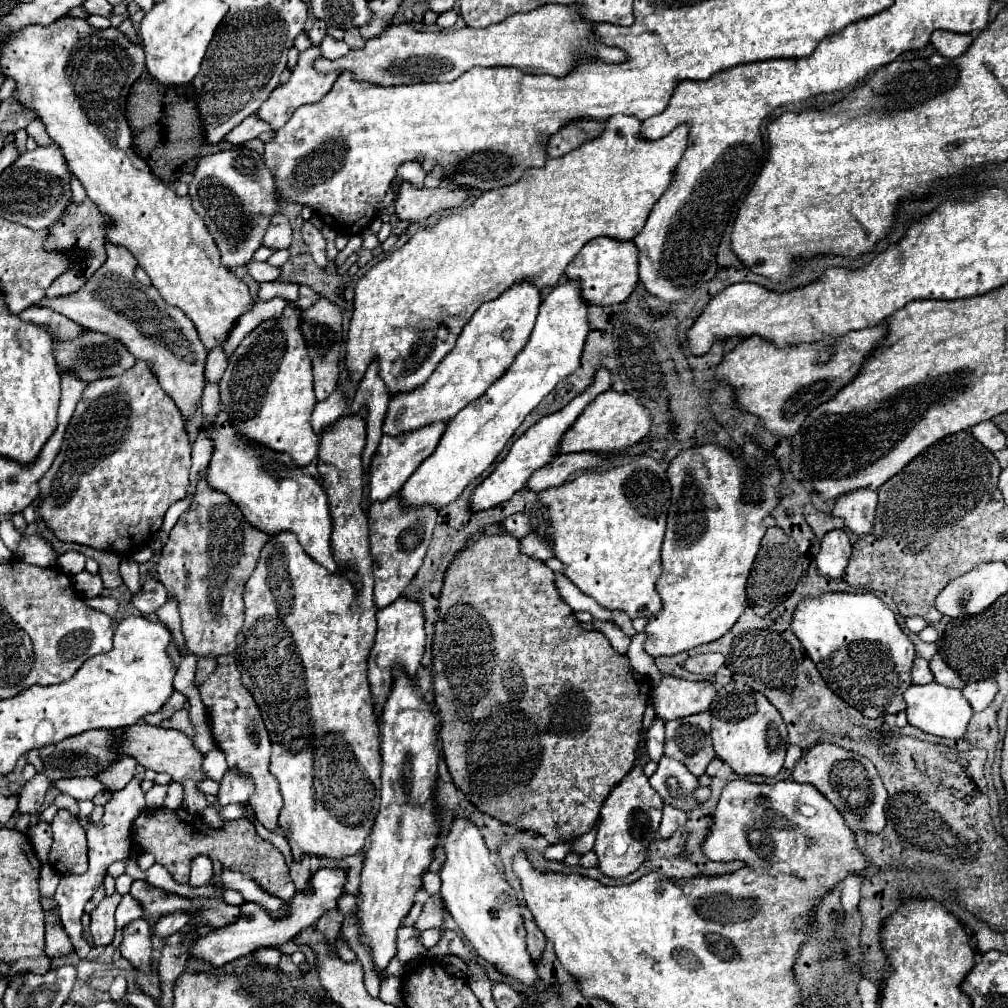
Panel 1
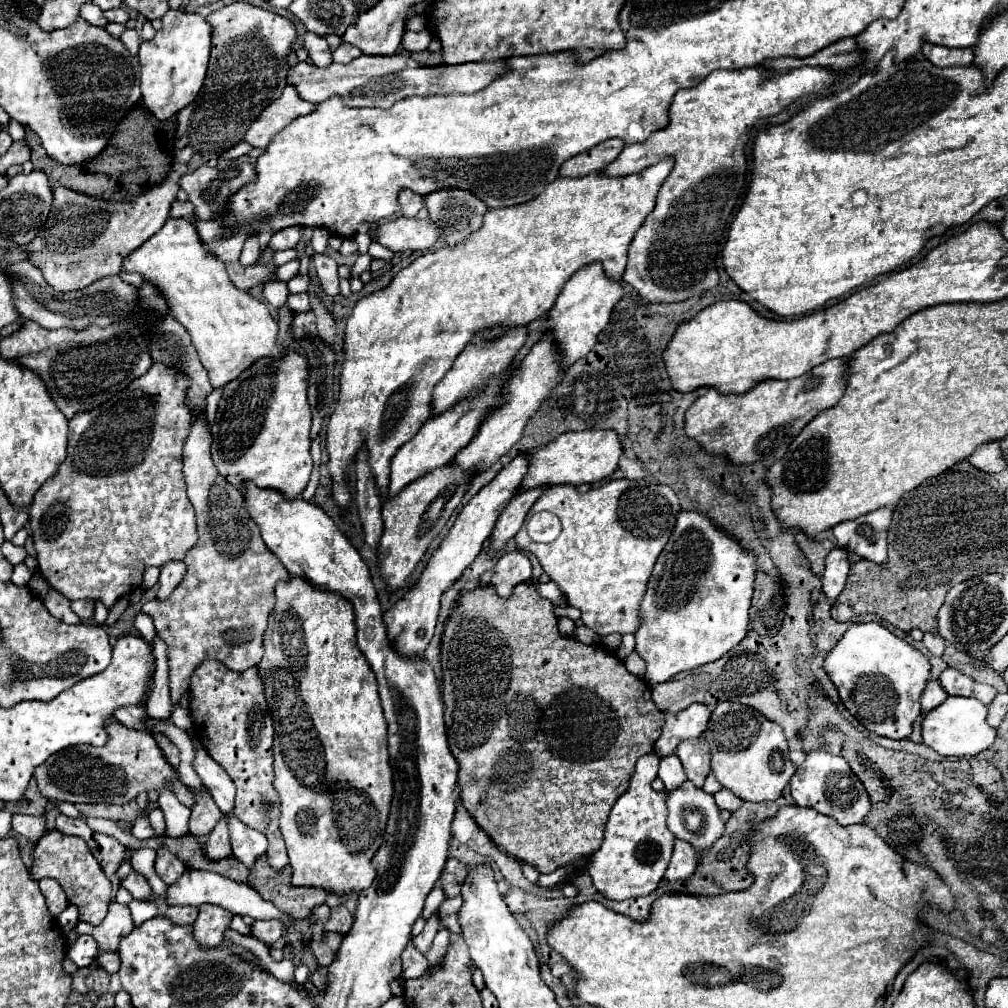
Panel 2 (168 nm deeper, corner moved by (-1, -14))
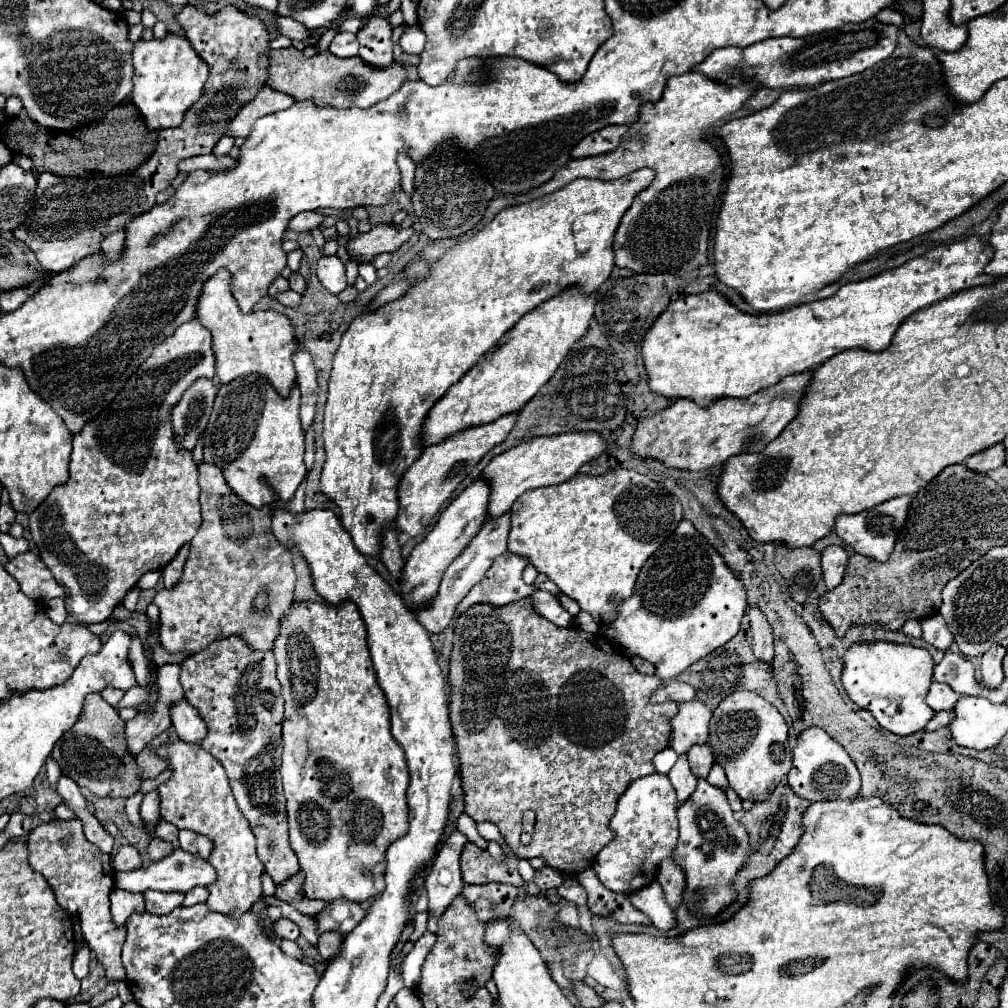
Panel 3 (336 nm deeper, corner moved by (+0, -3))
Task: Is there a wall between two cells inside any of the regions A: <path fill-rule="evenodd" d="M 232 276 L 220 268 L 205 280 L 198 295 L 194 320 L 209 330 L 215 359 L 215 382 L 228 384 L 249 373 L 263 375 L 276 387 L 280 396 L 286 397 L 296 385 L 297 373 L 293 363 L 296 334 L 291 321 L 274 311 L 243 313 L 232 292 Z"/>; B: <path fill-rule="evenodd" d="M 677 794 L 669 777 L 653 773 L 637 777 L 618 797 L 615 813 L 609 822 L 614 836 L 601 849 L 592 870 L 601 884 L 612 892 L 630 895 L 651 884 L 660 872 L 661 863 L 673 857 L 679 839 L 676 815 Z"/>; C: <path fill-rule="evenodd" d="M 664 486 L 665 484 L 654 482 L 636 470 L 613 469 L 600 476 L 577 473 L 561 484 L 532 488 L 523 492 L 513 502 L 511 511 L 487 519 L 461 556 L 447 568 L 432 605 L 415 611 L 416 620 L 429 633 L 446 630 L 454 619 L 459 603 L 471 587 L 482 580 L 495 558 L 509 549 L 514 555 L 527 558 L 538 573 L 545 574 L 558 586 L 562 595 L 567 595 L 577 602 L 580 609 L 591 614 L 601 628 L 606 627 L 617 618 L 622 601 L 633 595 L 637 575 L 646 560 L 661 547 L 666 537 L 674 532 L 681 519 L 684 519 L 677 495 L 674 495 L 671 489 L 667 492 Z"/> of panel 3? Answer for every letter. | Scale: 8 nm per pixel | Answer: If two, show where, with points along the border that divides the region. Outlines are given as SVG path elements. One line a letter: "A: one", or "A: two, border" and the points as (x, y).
A: one
B: one
C: two, border (510, 511), (510, 529), (507, 536), (508, 548)

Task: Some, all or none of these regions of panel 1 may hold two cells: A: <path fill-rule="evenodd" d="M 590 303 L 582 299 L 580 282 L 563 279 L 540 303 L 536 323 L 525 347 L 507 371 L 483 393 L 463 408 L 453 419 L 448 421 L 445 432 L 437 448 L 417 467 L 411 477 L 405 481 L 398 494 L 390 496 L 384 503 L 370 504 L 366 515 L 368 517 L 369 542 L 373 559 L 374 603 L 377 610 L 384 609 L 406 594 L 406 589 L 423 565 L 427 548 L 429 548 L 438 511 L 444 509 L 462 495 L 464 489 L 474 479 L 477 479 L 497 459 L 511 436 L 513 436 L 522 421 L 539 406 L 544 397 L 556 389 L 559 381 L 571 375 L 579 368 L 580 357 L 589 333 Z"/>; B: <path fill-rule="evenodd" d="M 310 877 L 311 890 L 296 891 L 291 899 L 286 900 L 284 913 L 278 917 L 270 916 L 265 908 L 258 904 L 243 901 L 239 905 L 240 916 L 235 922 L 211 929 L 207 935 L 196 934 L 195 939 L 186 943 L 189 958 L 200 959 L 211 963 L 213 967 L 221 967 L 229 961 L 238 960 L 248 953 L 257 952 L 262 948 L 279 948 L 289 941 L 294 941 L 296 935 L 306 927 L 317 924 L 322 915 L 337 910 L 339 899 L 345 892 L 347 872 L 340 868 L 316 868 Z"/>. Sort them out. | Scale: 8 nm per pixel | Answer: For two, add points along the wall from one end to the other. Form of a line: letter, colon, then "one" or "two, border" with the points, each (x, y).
A: two, border (398, 494), (399, 507), (402, 511), (423, 507), (432, 507), (437, 511)
B: one

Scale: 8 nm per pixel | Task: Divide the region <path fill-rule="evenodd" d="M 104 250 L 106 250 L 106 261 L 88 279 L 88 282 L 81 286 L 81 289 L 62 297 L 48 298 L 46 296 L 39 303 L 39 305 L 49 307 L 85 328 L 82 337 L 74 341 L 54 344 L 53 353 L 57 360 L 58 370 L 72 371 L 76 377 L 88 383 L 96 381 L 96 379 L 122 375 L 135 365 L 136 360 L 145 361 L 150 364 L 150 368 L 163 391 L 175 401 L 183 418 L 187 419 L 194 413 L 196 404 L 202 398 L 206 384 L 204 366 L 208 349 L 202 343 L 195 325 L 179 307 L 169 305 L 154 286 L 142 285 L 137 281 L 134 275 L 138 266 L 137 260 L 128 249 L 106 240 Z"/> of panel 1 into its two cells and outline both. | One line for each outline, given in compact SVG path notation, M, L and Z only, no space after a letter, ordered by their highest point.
M106 240L104 250L106 261L81 289L62 297L43 297L39 305L61 313L85 330L104 333L120 341L136 360L150 364L163 391L175 401L183 418L187 419L202 398L208 349L195 325L179 307L169 305L154 286L137 281L134 275L137 260L128 249Z
M85 330L82 337L74 341L55 343L53 353L59 371L72 371L76 377L86 383L96 381L96 379L122 375L136 363L135 357L120 341L112 339L104 333L90 330Z

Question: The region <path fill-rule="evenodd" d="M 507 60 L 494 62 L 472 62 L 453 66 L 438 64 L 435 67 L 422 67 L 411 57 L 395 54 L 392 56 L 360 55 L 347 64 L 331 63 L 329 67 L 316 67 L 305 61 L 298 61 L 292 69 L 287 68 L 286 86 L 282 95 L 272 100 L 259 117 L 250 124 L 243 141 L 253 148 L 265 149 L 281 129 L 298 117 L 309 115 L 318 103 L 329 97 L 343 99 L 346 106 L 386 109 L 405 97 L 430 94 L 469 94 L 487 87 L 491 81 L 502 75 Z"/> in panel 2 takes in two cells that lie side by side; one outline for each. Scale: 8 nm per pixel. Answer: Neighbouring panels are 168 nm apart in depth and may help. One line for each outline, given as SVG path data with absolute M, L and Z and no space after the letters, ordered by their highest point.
M360 55L347 64L331 63L329 67L316 67L305 61L298 61L292 69L287 68L286 83L296 88L300 99L320 103L329 97L343 99L346 106L386 109L405 97L430 94L469 94L487 87L491 81L502 75L507 60L494 62L472 62L453 66L438 64L422 67L411 57Z
M291 85L284 87L282 95L272 100L259 117L250 124L246 131L243 141L250 144L253 148L265 149L281 129L285 129L289 123L298 119L298 117L309 115L317 103L310 103L300 99L296 88Z

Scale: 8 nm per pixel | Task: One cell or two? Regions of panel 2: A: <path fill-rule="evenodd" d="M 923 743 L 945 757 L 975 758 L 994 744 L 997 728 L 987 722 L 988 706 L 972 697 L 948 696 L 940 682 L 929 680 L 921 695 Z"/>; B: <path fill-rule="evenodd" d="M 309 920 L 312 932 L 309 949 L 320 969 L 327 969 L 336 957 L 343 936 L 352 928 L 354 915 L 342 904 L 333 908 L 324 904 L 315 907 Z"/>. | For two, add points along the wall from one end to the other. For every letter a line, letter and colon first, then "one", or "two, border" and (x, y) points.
A: two, border (949, 696), (933, 709), (923, 712)
B: two, border (330, 908), (324, 928), (327, 931), (337, 931), (343, 935)

